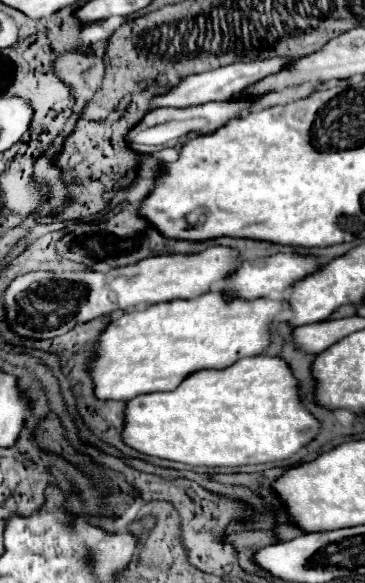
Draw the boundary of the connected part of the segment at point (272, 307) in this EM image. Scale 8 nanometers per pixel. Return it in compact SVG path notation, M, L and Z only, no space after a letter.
M208 292L194 300L172 300L142 310L122 312L114 316L104 332L98 336L92 348L92 360L88 362L88 374L94 384L94 396L98 400L130 400L148 392L174 390L188 374L202 368L226 368L244 356L258 356L270 344L270 316L284 308L276 300L230 300L224 302L220 292Z

